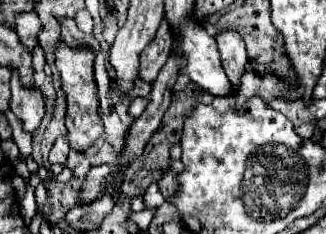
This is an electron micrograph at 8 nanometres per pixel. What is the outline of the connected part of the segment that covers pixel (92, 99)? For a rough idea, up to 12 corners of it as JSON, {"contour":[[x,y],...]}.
{"contour":[[56,46],[68,98],[70,146],[86,152],[104,136],[94,52]]}

